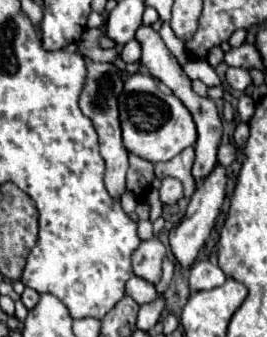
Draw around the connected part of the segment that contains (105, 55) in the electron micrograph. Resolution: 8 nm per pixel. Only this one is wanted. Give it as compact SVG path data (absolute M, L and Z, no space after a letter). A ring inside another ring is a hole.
M95 28L95 30L85 30L83 32L83 36L81 36L81 40L77 42L77 46L79 46L79 52L85 56L85 58L89 58L89 60L93 60L93 62L113 62L115 58L117 58L117 52L115 50L101 50L99 46L97 46L97 40L99 40L99 36L103 34L103 28Z

